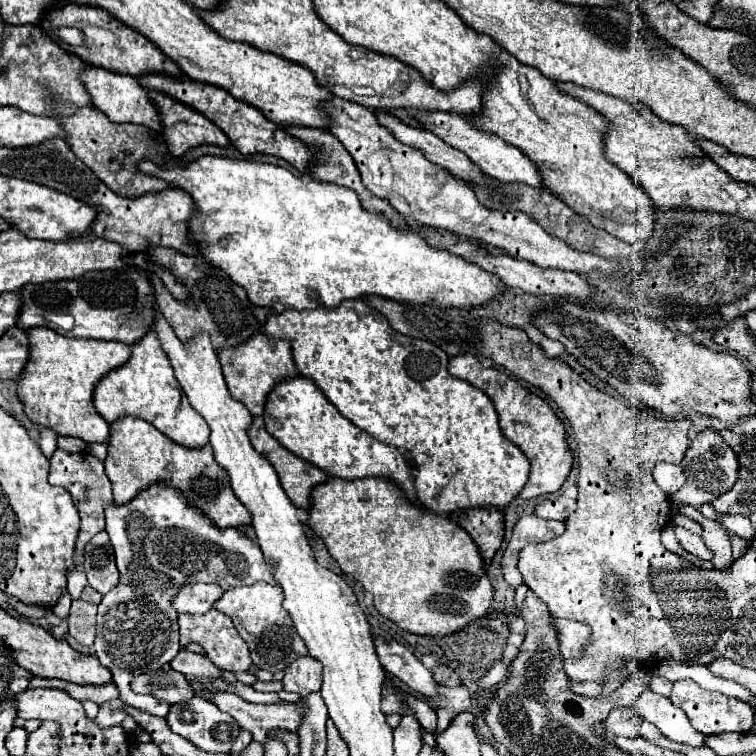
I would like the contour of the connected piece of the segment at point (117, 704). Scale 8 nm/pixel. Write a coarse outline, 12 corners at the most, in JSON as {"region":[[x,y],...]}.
{"region":[[122,700],[100,704],[96,724],[112,728],[122,724]]}

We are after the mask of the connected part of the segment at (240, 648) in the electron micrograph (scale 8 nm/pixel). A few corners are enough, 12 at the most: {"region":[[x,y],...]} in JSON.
{"region":[[218,610],[180,614],[180,650],[200,644],[220,670],[246,672],[252,658]]}

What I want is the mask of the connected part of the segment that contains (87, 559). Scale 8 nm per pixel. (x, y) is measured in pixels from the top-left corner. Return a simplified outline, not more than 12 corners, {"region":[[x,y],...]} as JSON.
{"region":[[106,532],[86,544],[82,568],[100,594],[118,584]]}

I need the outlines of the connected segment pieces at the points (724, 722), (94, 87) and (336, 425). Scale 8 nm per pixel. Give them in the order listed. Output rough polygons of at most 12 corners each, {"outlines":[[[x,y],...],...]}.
{"outlines":[[[692,680],[674,684],[674,706],[704,736],[752,730],[752,708]],[[86,66],[80,82],[112,122],[160,130],[134,76]],[[298,374],[262,418],[286,450],[344,480],[390,478],[418,504],[410,466]]]}

